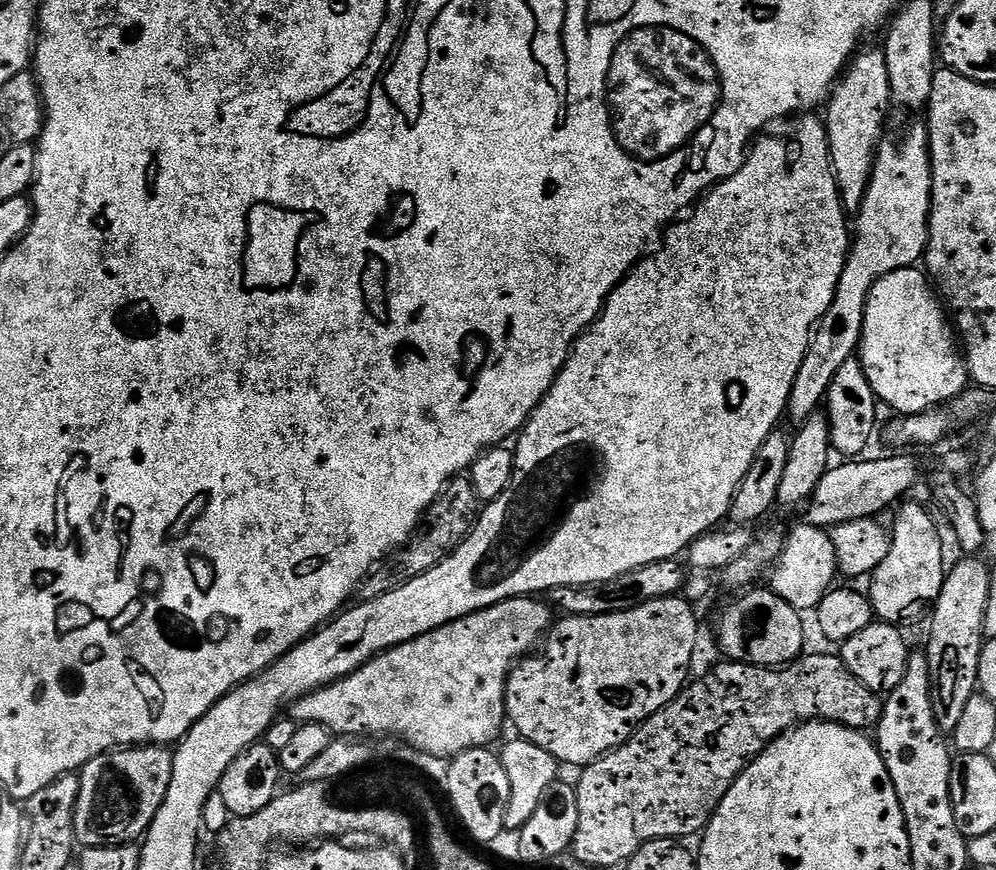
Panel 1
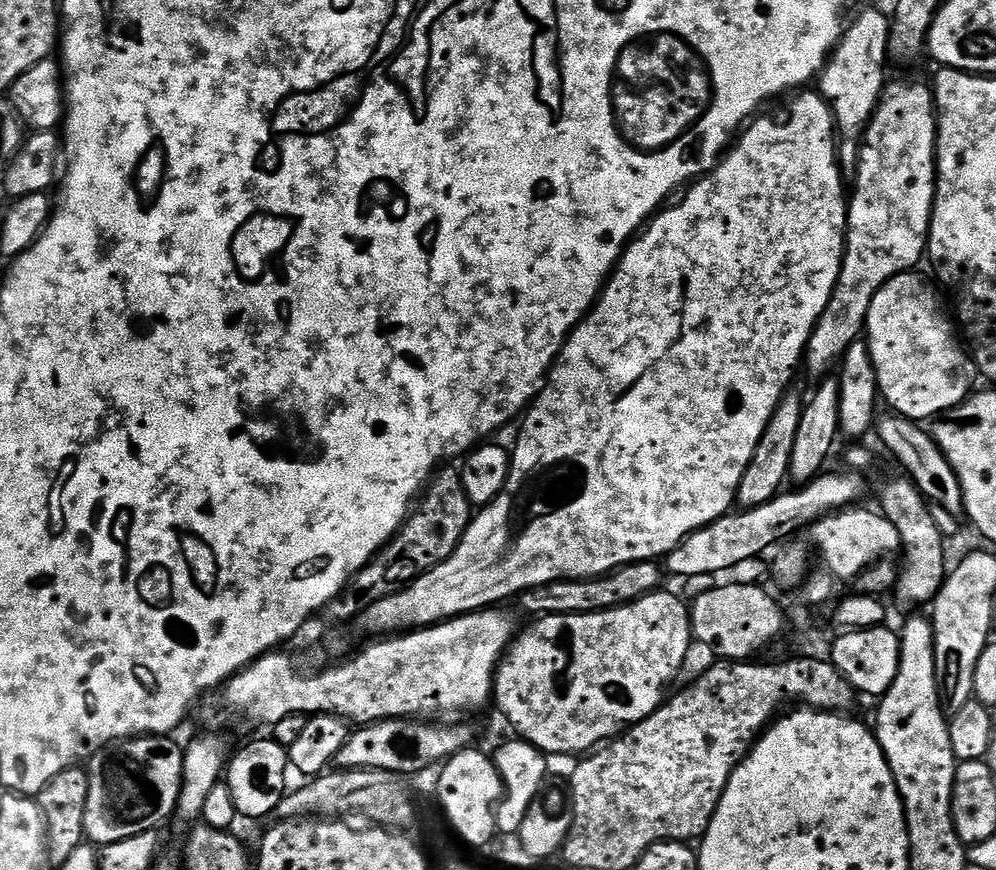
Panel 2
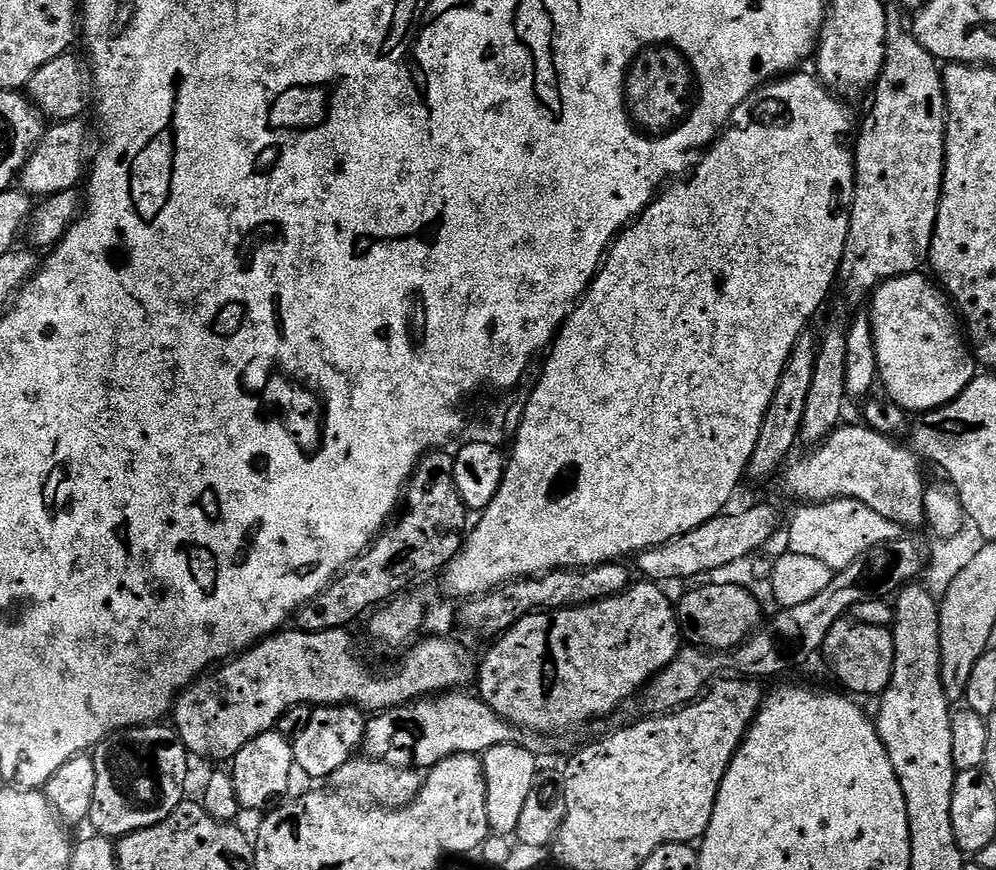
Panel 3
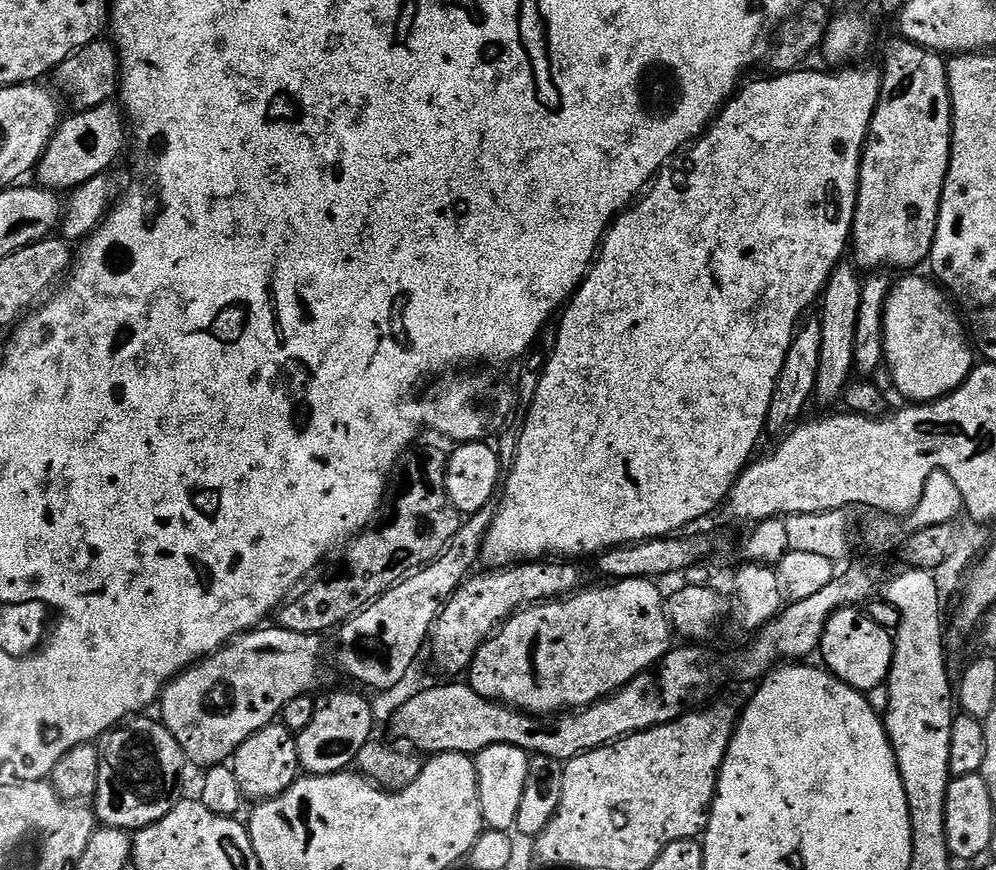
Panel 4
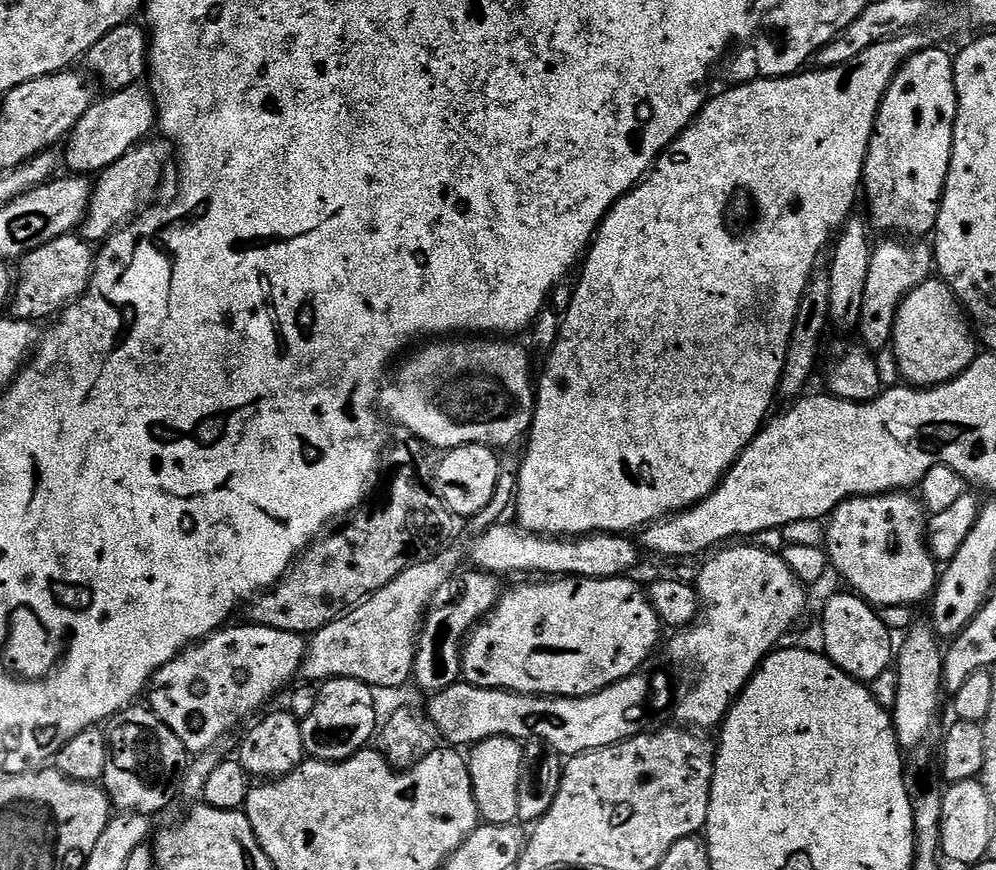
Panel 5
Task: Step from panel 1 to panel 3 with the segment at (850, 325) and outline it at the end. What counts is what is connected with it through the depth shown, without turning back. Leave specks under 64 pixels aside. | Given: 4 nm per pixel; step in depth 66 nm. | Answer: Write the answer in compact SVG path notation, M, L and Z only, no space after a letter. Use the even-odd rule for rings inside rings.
M890 2L885 5L884 69L874 85L876 97L872 100L872 109L864 125L861 128L859 125L854 140L856 193L852 199L846 250L838 273L839 283L844 283L844 292L852 304L860 304L863 300L865 303L885 280L913 275L919 269L916 267L929 259L944 181L944 125L948 106L944 103L942 68L936 57L930 55L909 31L906 20L904 24L903 9L899 3L896 4Z

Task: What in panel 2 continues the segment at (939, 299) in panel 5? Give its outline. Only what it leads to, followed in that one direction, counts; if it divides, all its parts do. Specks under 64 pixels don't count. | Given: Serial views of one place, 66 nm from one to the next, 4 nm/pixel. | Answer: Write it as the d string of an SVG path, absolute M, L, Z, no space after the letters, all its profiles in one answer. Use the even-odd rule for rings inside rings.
M911 271L890 278L874 294L868 311L866 343L883 403L885 400L897 416L925 422L964 403L974 391L972 383L978 380L978 369L958 339L953 317L944 313L935 290L916 275Z

